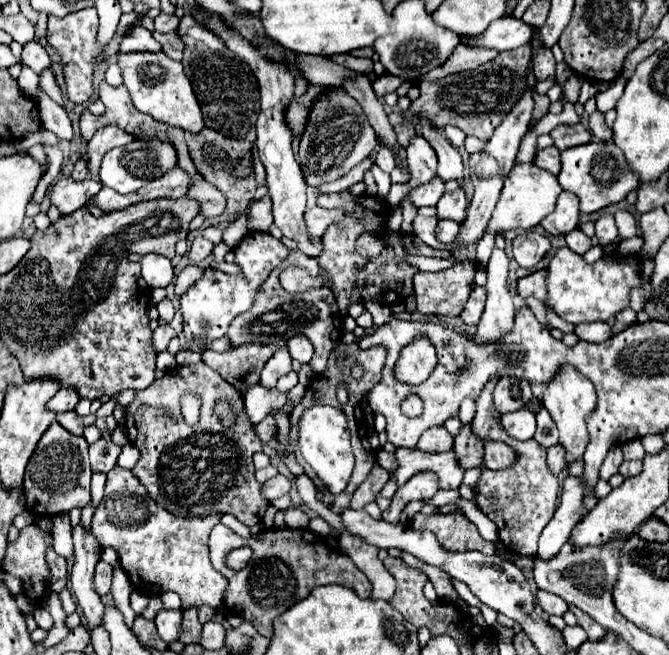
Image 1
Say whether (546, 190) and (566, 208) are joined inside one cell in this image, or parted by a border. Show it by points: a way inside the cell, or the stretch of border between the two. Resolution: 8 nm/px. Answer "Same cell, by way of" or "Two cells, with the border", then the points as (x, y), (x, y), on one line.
Two cells, with the border (539, 229), (541, 220), (553, 212), (556, 201), (564, 191)

